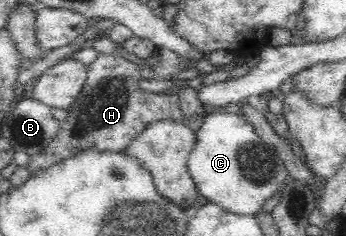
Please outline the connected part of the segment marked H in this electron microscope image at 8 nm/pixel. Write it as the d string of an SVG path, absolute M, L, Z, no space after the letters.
M116 52L112 56L97 56L97 59L87 66L87 80L82 88L77 102L71 107L70 118L61 124L59 134L55 136L54 141L48 146L44 154L30 157L28 173L30 176L39 171L49 170L56 163L62 162L63 159L74 156L80 151L100 151L100 152L123 152L126 146L132 140L146 129L148 124L155 121L166 121L178 123L182 121L181 106L179 99L175 96L167 97L164 93L146 93L140 92L136 88L136 80L140 78L138 66L132 64L132 61L120 58Z

